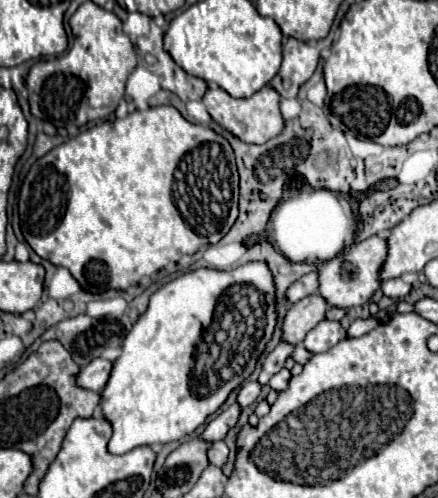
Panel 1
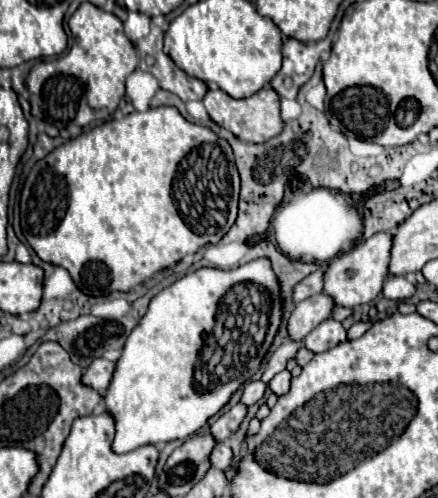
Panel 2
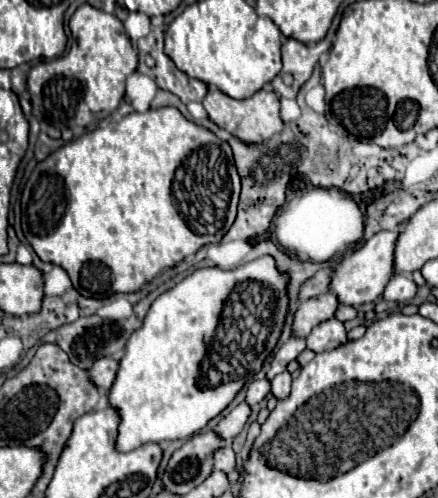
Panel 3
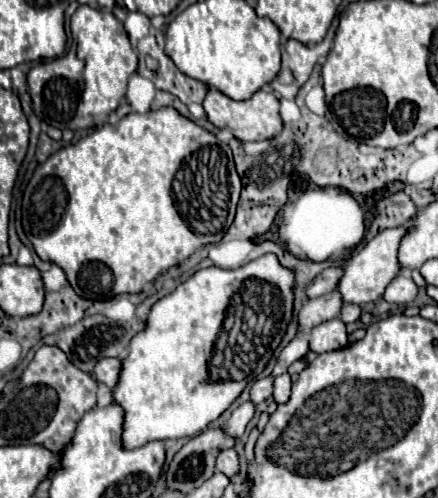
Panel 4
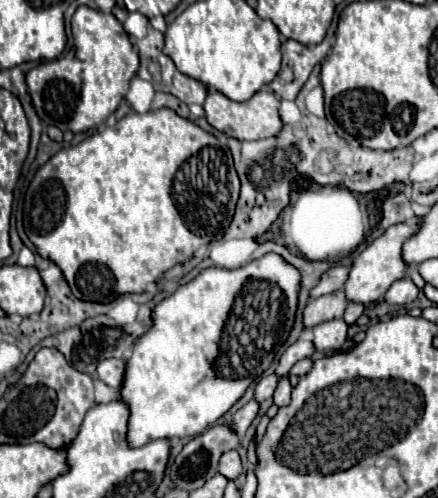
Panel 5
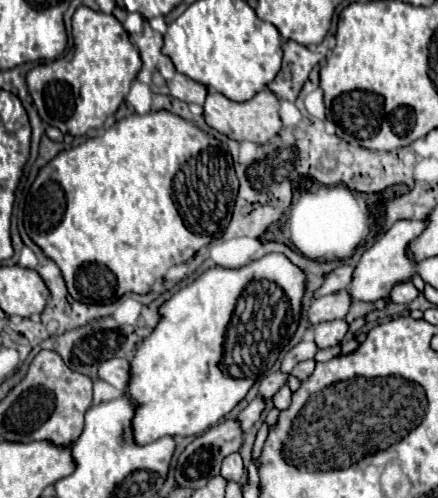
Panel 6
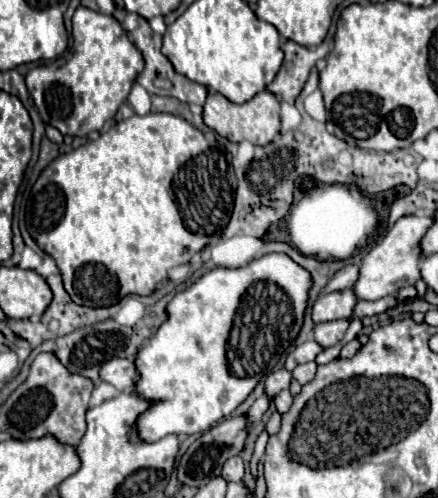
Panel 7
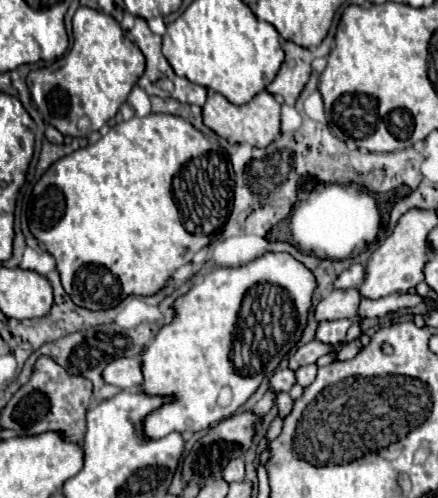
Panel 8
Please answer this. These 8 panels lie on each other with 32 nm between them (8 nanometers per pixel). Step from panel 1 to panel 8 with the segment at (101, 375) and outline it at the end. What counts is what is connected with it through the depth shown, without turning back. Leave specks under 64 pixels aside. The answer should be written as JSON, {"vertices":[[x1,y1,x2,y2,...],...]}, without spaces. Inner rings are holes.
{"vertices":[[116,358,104,370,102,378,120,390,132,390,132,386,142,384,142,368,138,358]]}

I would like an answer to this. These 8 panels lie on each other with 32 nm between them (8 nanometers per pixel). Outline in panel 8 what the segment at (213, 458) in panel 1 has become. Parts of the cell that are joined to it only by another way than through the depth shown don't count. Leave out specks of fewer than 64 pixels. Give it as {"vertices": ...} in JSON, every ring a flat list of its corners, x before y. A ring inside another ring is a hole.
{"vertices":[[236,458,236,460,230,460,224,468,224,480,226,482,242,482,244,480,244,462,242,458]]}

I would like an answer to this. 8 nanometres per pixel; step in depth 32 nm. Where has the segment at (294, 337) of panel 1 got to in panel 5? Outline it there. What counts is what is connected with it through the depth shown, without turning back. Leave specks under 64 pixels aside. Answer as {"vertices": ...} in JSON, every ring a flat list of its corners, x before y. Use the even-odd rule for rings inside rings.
{"vertices":[[340,290,326,294,326,296,320,296,316,300,310,300,302,312,304,328,308,330,308,328,314,328,322,322,340,318,344,314,346,304,348,304,348,300,344,300,344,292,340,292]]}

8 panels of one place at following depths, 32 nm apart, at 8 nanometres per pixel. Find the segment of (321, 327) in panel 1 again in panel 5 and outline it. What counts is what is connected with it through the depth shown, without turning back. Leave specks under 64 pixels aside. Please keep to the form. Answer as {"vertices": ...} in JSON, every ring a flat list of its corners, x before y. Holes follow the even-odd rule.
{"vertices":[[328,320,324,324,318,324,314,330,312,344,316,352,328,352,328,350,340,350,346,342,348,324,344,320]]}

